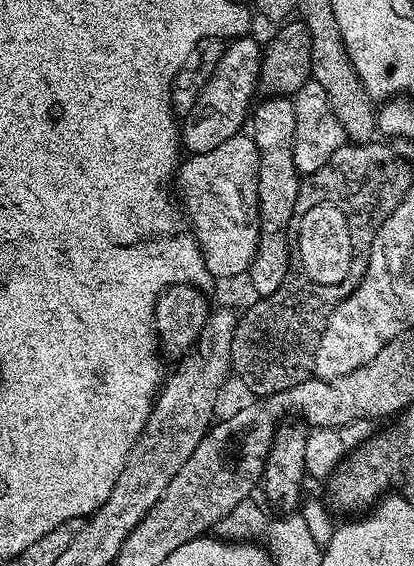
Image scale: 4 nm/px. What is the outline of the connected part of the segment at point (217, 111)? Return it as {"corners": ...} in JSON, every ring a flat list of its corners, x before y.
{"corners":[[242,34,230,39,225,46,223,58,219,58,219,66,215,66,215,74,207,78,207,86,195,98,195,106,180,121,179,135,186,153,198,156,207,154,207,150,215,150,215,146,223,146,227,138,238,135,241,128,246,127,254,107,253,95,258,95,258,80,262,57,262,45,256,44,249,34]]}

